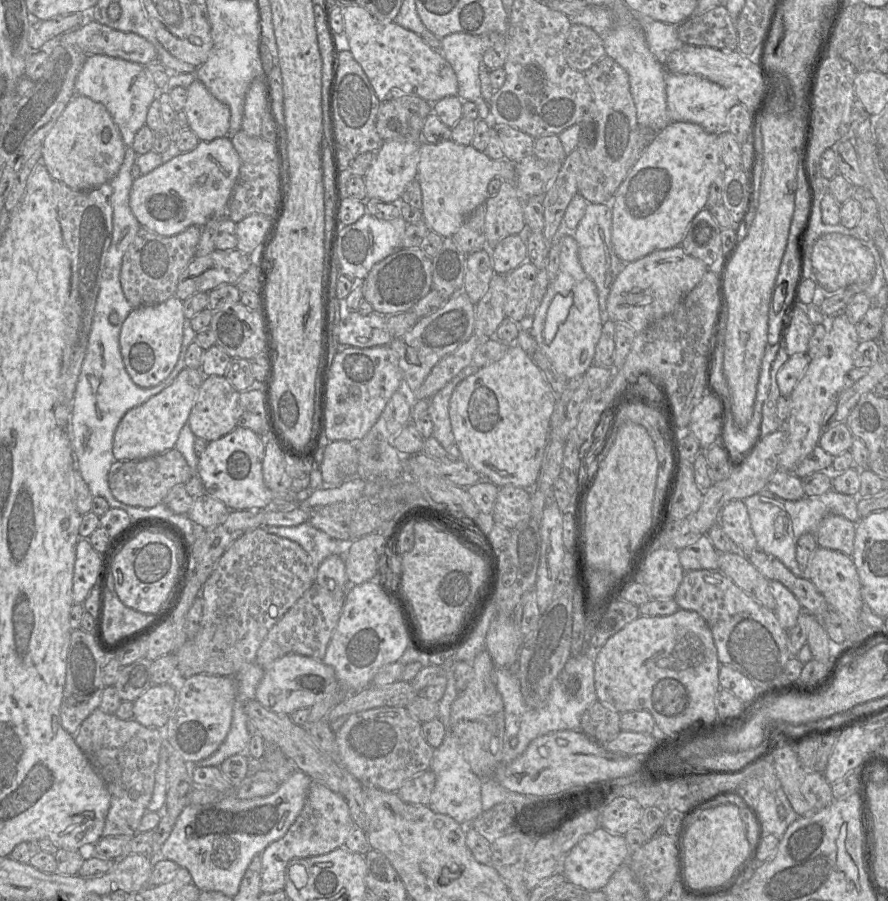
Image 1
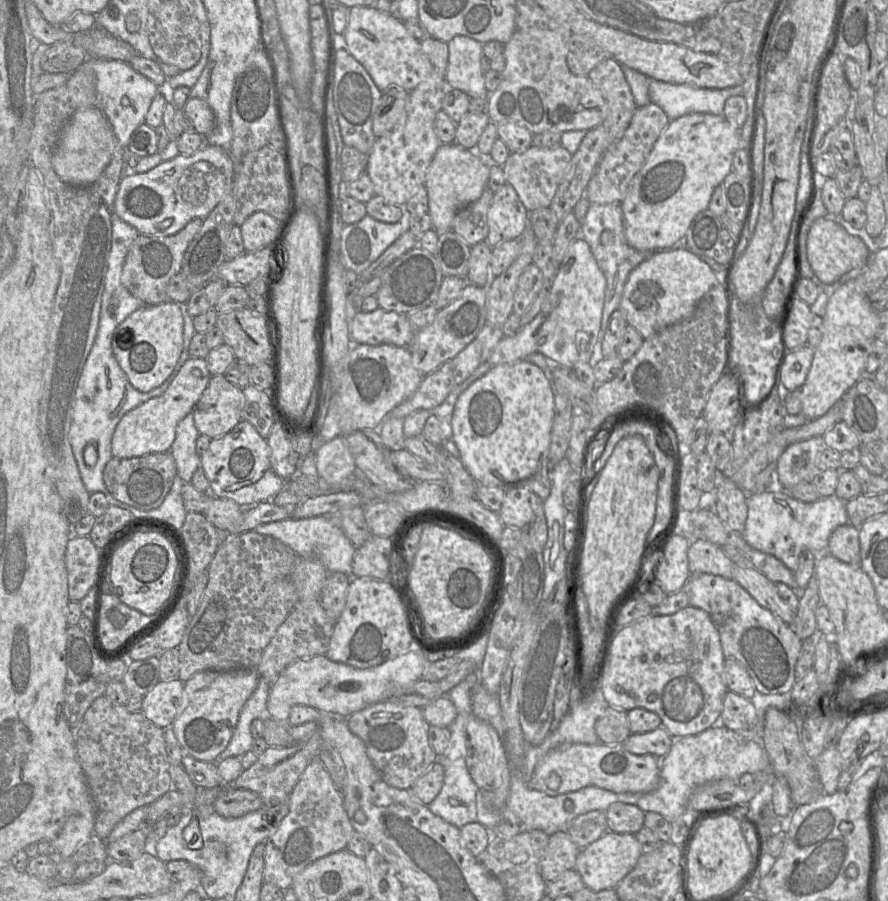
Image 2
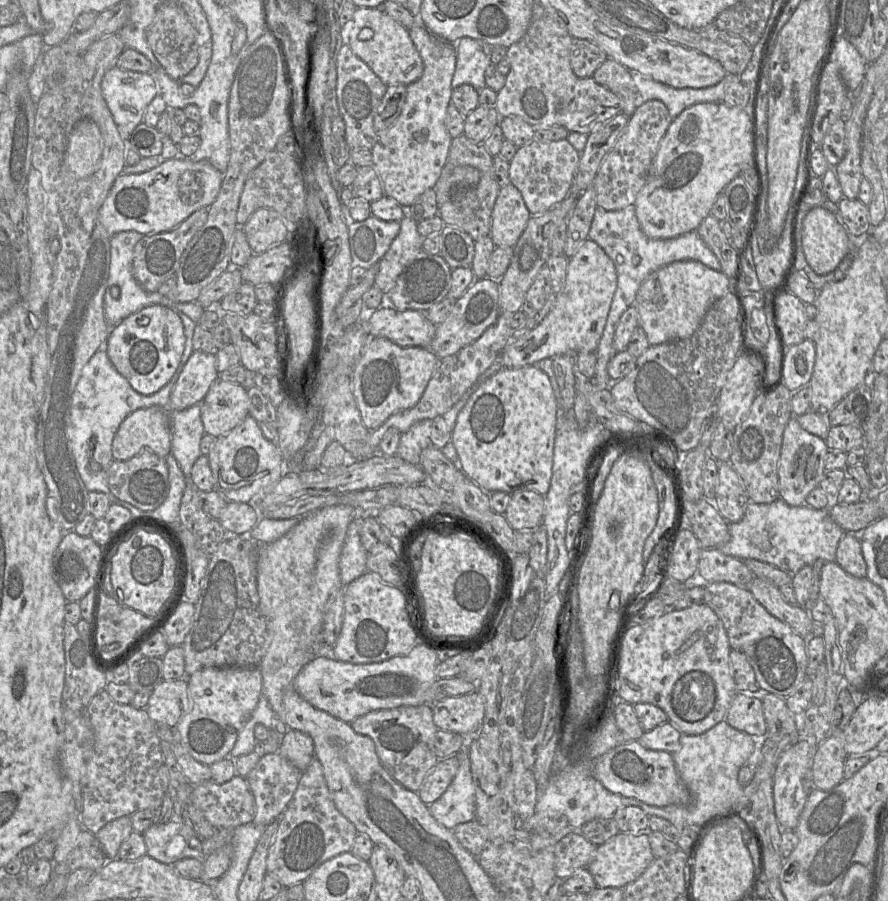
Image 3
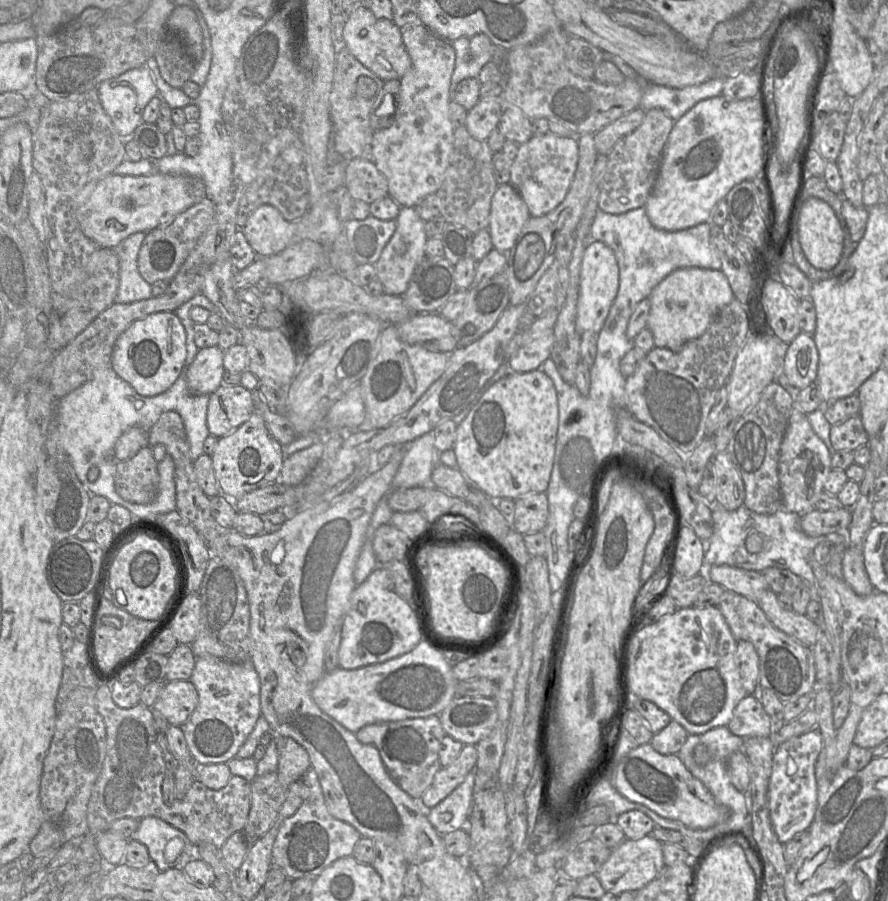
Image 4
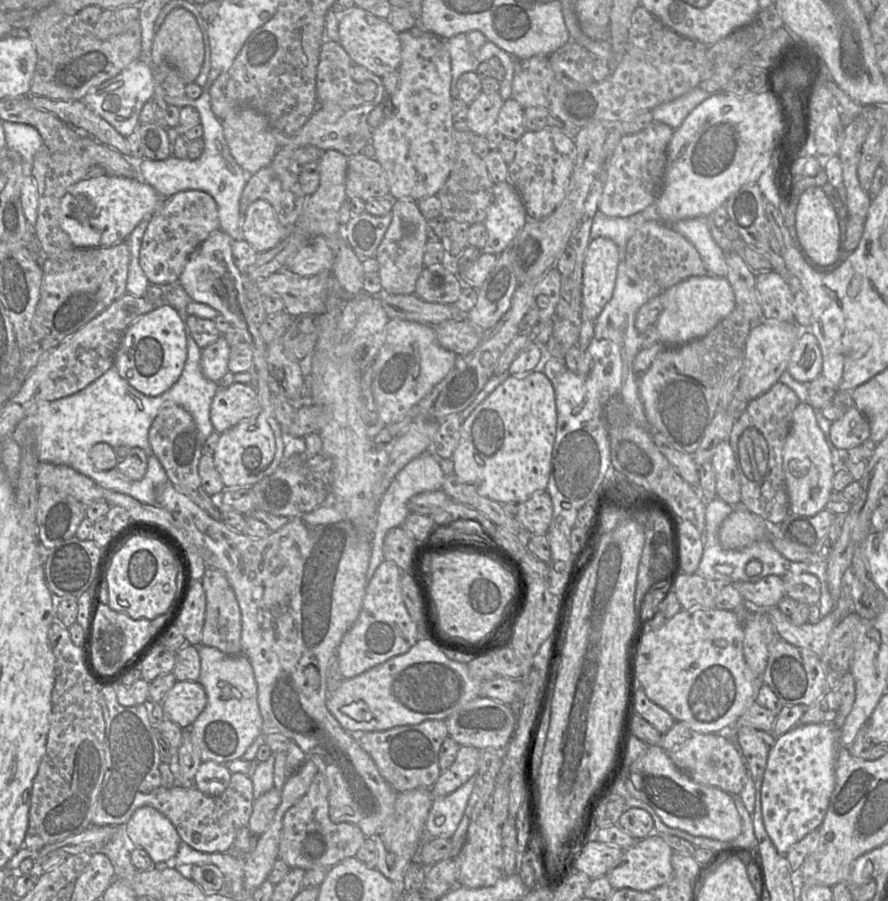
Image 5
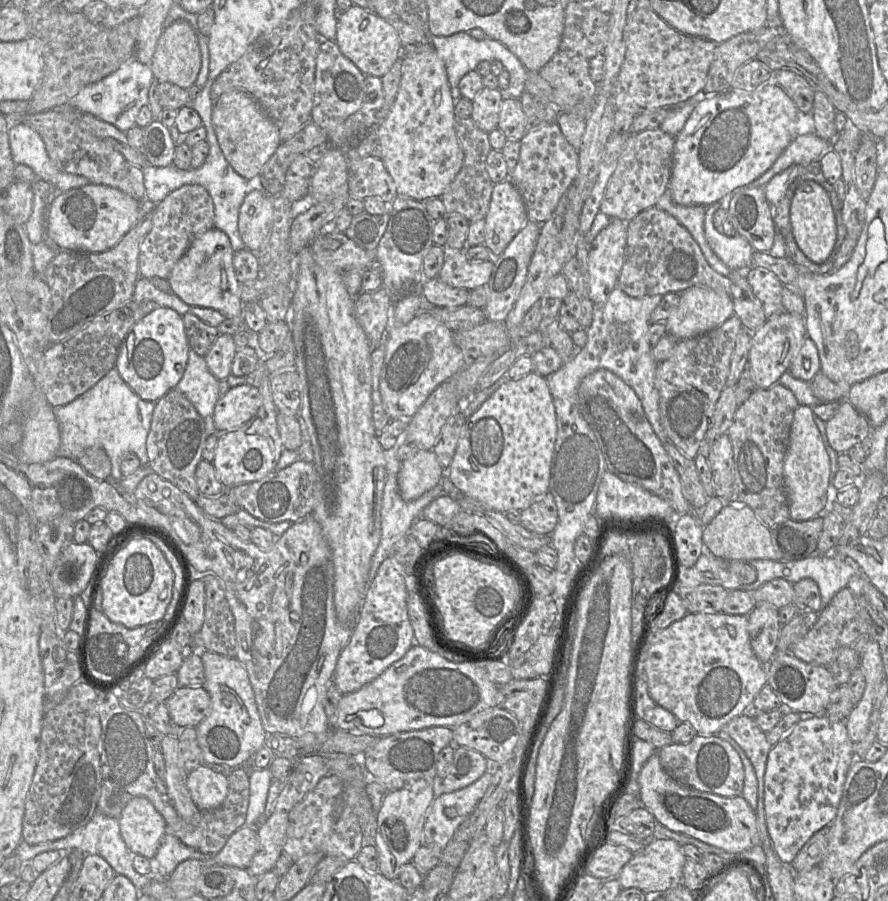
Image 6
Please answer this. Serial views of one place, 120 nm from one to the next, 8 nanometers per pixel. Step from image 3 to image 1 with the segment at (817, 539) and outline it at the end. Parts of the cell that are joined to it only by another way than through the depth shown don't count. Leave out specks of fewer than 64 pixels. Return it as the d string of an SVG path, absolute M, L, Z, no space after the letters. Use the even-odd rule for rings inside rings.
M833 488L822 495L805 496L799 500L785 500L763 489L743 501L758 549L776 557L797 577L806 577L806 570L801 569L796 560L796 544L801 535L815 534L819 523L828 514L843 516L854 523L860 521L857 511L858 497L838 493Z

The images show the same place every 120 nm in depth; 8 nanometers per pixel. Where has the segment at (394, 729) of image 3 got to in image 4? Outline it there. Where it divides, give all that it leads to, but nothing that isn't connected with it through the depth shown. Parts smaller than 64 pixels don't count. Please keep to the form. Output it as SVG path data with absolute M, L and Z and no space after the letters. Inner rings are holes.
M439 716L412 718L394 722L378 722L359 729L356 738L378 749L381 760L392 779L410 797L419 800L440 770L439 747L446 735Z

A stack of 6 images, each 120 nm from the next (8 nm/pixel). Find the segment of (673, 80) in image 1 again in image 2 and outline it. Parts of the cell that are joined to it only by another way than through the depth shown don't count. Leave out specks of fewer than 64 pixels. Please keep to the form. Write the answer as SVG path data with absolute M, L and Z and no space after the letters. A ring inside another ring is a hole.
M655 79L649 81L649 97L670 120L692 113L724 115L726 100L742 95L742 86L725 89L705 89L684 84L670 84Z

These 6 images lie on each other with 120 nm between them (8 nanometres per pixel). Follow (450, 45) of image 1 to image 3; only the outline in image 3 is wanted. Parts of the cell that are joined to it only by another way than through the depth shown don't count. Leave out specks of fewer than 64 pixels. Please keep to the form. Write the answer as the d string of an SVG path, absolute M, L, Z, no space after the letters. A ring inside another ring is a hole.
M463 37L456 41L456 67L451 86L470 84L477 90L486 87L484 73L490 64L488 55L483 52L481 40Z

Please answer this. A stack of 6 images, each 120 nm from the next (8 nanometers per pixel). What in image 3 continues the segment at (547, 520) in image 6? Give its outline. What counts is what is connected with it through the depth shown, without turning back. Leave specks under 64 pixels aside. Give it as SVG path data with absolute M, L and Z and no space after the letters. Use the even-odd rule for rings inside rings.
M516 491L510 494L504 516L514 531L533 530L543 522L544 509L544 496L536 491Z

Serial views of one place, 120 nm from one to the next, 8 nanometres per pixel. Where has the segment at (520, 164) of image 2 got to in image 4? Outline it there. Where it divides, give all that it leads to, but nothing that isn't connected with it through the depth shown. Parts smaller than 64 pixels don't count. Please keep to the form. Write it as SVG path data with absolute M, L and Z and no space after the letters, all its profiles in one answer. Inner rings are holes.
M532 135L518 146L510 166L510 184L516 189L531 217L539 217L554 210L565 198L578 163L576 136Z

